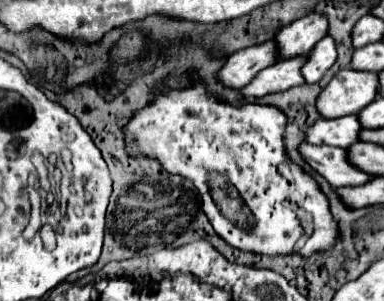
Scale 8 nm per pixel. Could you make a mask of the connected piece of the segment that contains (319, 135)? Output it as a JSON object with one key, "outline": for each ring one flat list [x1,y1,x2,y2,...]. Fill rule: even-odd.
{"outline":[[355,115,339,117,339,119,319,119,305,131,305,143,311,145,333,145,347,149,355,141,359,141,359,121]]}

